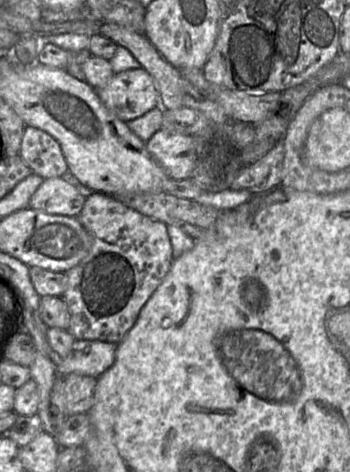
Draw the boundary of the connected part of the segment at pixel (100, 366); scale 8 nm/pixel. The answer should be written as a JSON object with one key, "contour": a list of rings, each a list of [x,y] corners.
{"contour":[[[75,340],[72,350],[57,366],[61,376],[78,373],[99,377],[116,358],[117,345],[99,340]]]}

